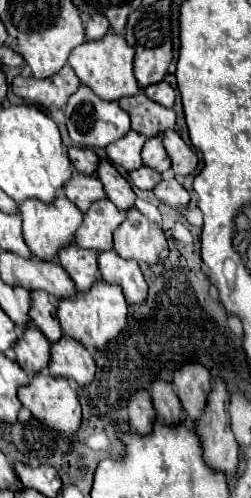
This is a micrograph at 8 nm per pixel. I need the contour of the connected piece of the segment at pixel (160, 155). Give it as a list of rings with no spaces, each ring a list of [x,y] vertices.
[[[156,136],[156,138],[150,138],[144,148],[142,148],[142,162],[144,166],[156,170],[156,172],[164,172],[170,168],[170,158],[164,150],[164,144],[162,144],[162,138]]]

